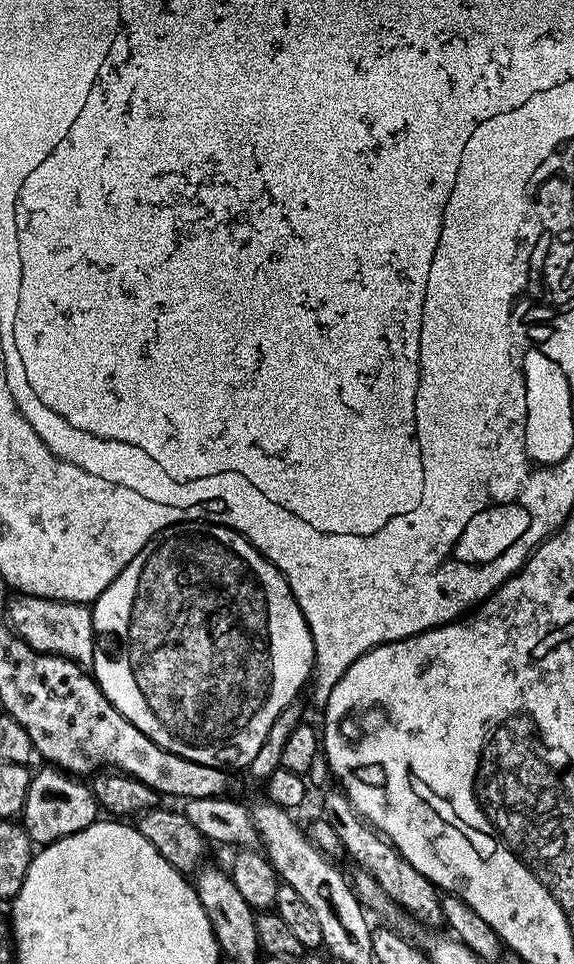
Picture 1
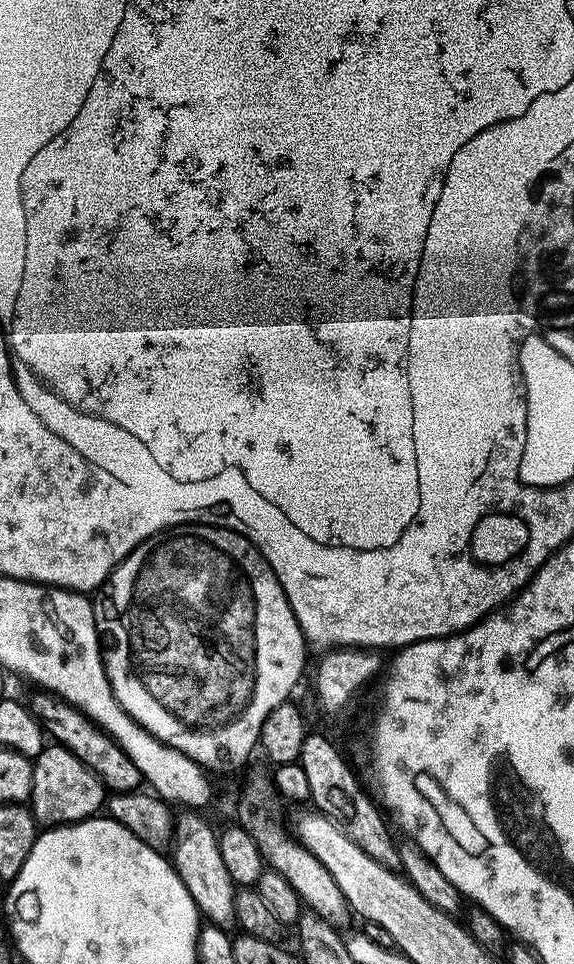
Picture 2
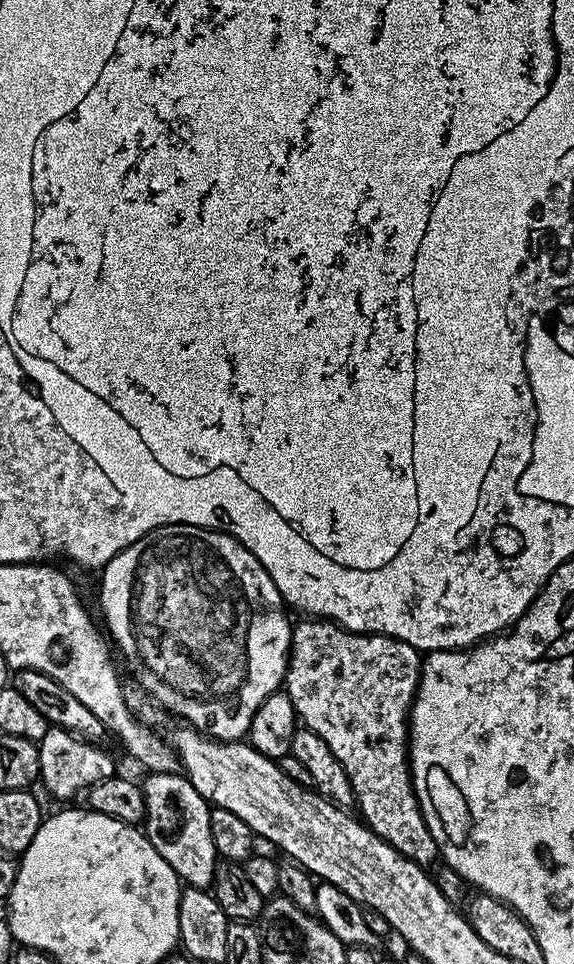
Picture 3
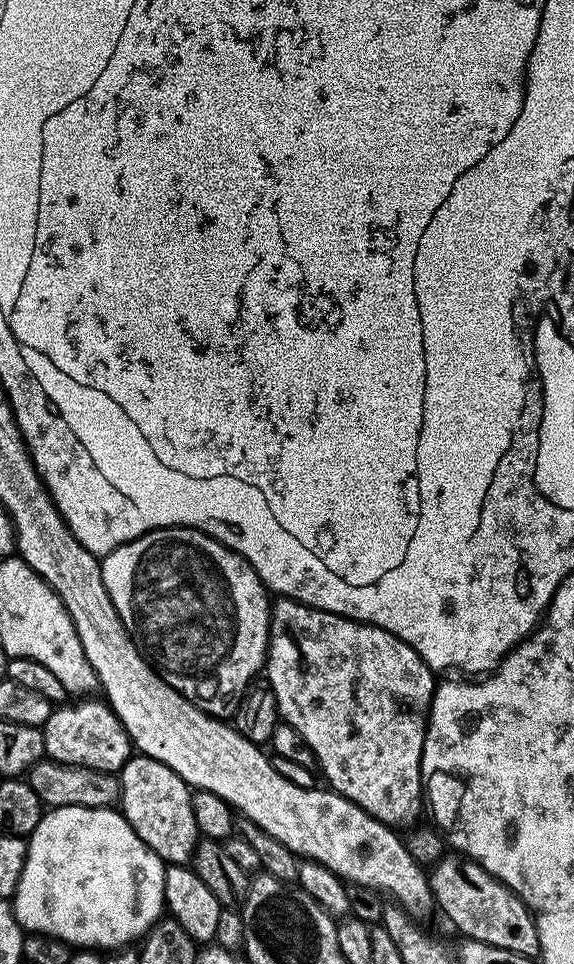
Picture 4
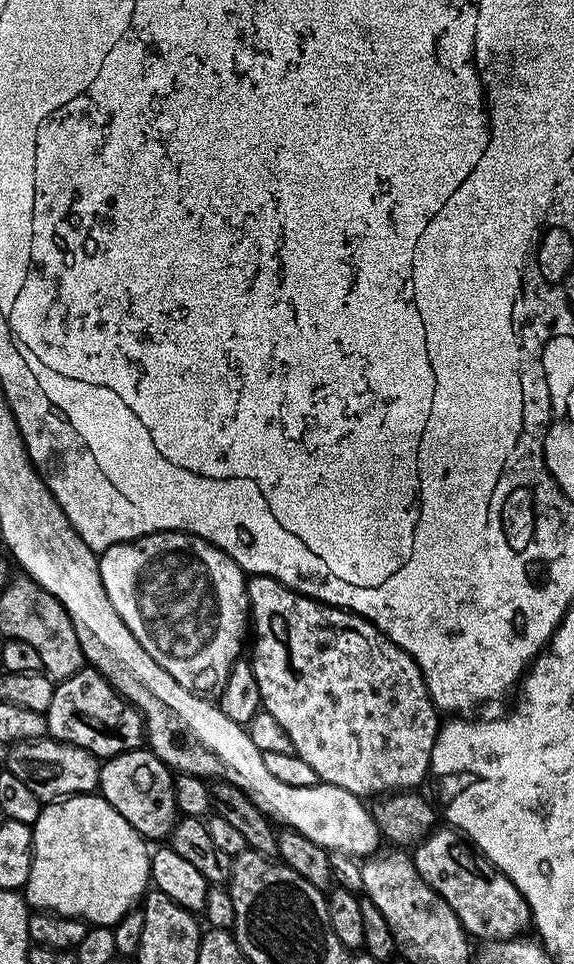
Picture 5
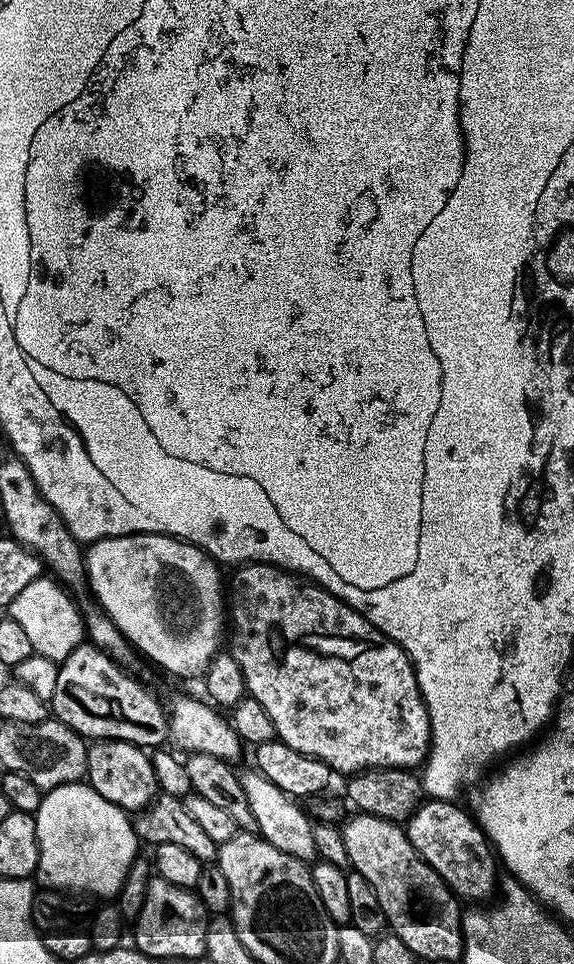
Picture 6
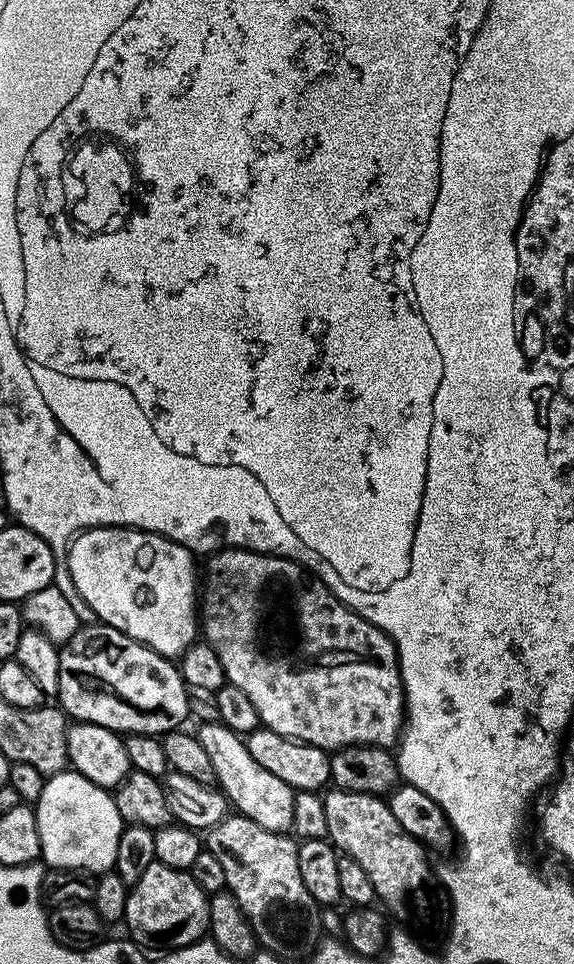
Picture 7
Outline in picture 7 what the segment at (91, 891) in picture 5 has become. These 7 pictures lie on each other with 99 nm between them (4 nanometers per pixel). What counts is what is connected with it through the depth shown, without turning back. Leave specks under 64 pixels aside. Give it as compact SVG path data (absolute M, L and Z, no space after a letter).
M65 770L56 776L45 779L42 798L34 801L40 835L40 855L49 869L67 868L85 874L103 874L113 871L118 858L118 838L126 827L124 819L118 814L113 793L90 782L80 772Z

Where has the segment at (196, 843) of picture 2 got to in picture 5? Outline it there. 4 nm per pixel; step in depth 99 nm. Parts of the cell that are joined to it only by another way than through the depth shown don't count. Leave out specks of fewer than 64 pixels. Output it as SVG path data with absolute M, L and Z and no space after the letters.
M143 747L107 757L100 765L99 795L110 802L110 806L114 806L114 810L118 810L118 814L122 814L122 818L126 818L126 822L130 822L130 826L134 826L134 830L148 842L172 835L178 819L175 785L173 769Z

